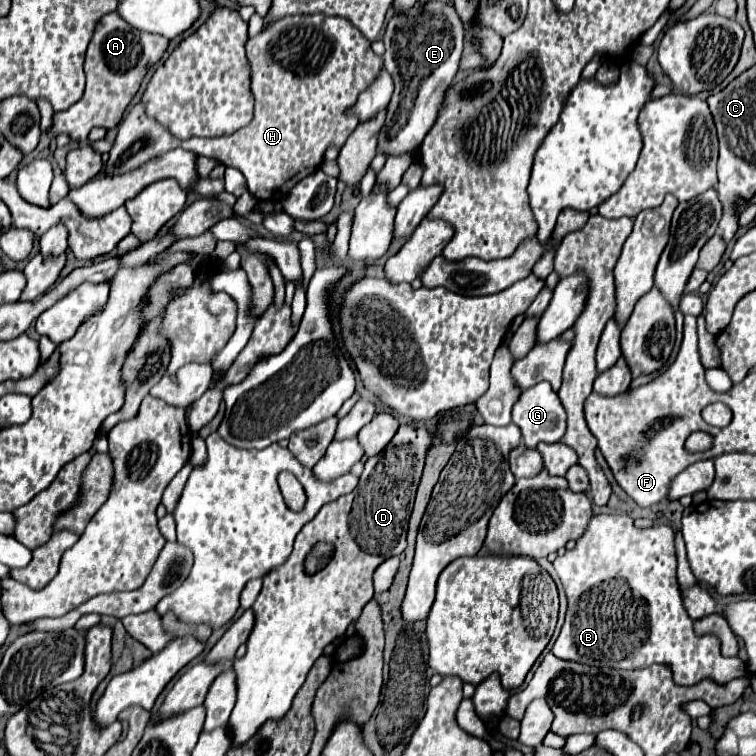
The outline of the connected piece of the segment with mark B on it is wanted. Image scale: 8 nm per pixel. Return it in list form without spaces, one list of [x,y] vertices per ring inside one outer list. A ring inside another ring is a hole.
[[[595,515],[575,549],[553,561],[553,567],[567,593],[569,607],[565,625],[551,653],[563,661],[613,669],[641,669],[653,663],[663,663],[671,667],[673,681],[683,687],[691,687],[703,679],[725,685],[733,679],[747,677],[747,665],[739,657],[721,655],[721,643],[717,635],[695,635],[693,621],[687,617],[679,595],[673,539],[675,533],[667,525],[637,529],[633,519],[627,515]]]

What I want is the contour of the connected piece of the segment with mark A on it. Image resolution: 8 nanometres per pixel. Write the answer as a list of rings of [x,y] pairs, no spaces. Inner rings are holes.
[[[117,11],[107,13],[89,43],[87,59],[85,59],[85,75],[87,75],[87,89],[81,101],[71,105],[67,111],[57,113],[53,117],[53,127],[49,131],[49,137],[57,137],[61,133],[67,133],[73,141],[85,143],[87,135],[93,127],[105,127],[113,129],[123,119],[123,113],[135,93],[141,87],[143,77],[147,75],[149,67],[159,63],[163,53],[167,51],[169,41],[161,35],[143,33],[129,23],[121,19]]]

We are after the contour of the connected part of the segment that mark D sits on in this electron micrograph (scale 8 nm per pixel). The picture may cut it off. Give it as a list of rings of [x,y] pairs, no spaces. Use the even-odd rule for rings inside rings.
[[[413,423],[401,425],[391,443],[379,455],[367,459],[355,491],[327,503],[317,513],[317,517],[301,529],[295,539],[293,553],[287,557],[287,563],[283,563],[283,567],[275,567],[271,575],[263,577],[261,593],[253,605],[255,627],[247,641],[247,653],[243,659],[235,659],[233,663],[233,669],[237,673],[237,703],[229,717],[233,747],[251,739],[267,719],[281,719],[289,711],[295,693],[305,683],[305,677],[313,663],[323,655],[323,649],[337,635],[343,635],[347,631],[347,625],[351,625],[361,615],[361,609],[373,597],[375,569],[389,557],[401,555],[401,551],[405,551],[409,513],[423,473],[427,447],[431,447],[431,433],[427,431],[427,427]],[[317,541],[333,543],[335,551],[327,567],[323,567],[315,575],[307,575],[303,571],[303,561]]]

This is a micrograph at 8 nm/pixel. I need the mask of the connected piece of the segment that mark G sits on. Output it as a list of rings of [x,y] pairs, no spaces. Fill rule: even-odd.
[[[547,381],[523,391],[513,407],[513,423],[521,429],[523,443],[529,449],[535,449],[537,443],[559,443],[563,439],[565,411]]]

